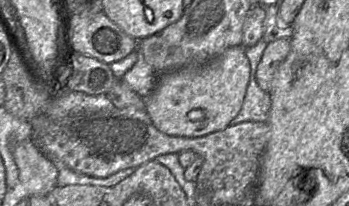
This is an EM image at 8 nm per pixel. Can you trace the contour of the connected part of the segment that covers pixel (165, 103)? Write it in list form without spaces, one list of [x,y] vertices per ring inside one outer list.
[[[242,46],[224,50],[210,62],[188,66],[159,76],[152,93],[145,99],[145,109],[154,126],[170,136],[195,138],[225,129],[241,110],[250,79],[250,64]]]

